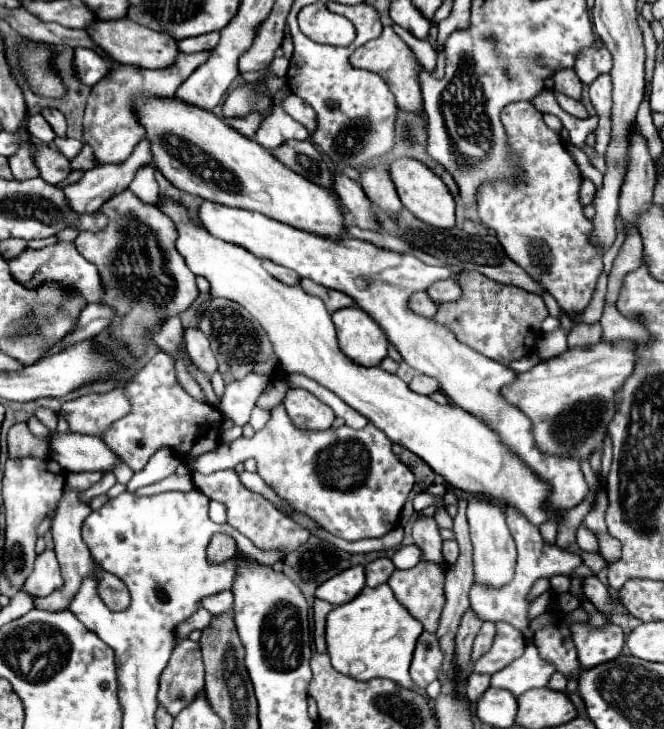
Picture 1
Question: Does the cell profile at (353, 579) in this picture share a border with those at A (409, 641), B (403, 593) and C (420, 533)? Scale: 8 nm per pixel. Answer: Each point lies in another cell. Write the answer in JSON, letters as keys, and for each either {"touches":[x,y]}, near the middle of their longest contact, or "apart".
{"A":{"touches":[352,598]},"B":"apart","C":"apart"}

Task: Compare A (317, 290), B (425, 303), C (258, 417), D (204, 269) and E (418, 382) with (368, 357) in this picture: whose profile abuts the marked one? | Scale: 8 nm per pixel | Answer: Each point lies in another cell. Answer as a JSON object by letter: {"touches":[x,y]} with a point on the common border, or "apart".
{"A":{"touches":[343,308]},"B":"apart","C":"apart","D":{"touches":[344,351]},"E":"apart"}

